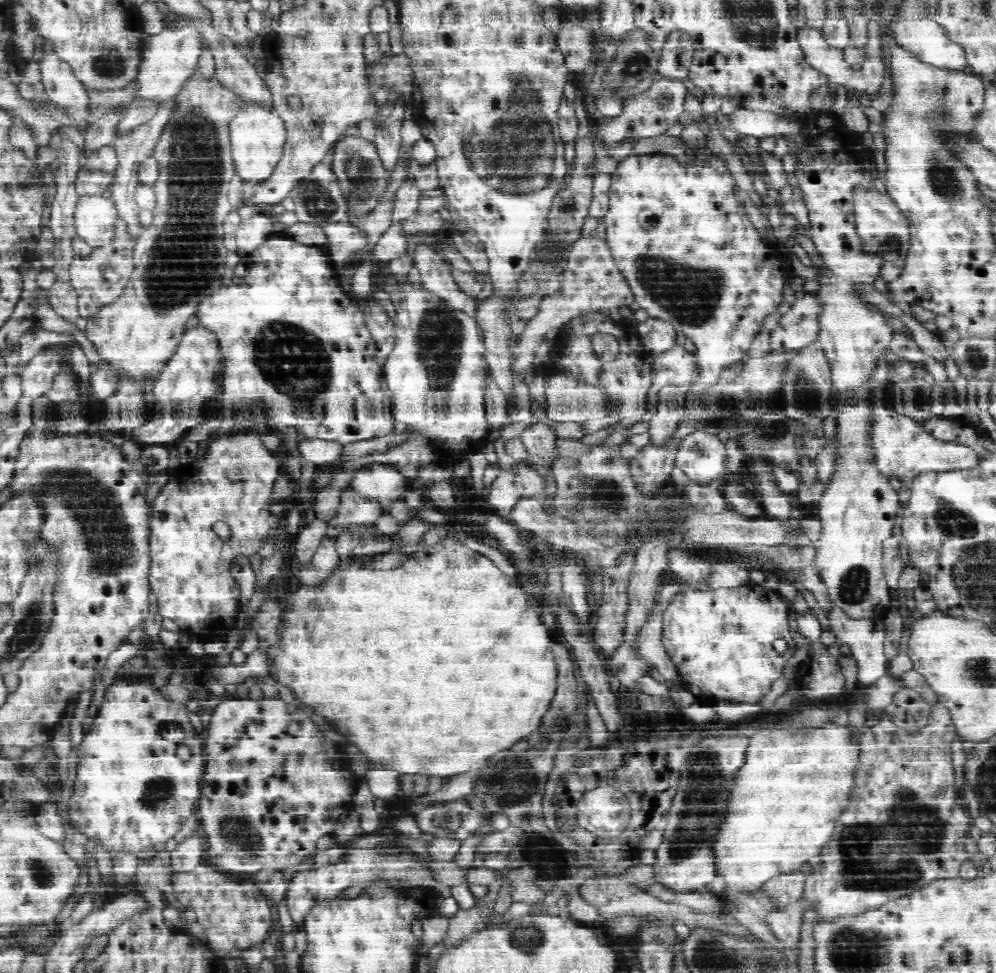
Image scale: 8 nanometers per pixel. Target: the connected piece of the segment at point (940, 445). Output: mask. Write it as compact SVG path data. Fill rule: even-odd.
M879 388L873 398L877 407L874 412L872 439L874 439L874 447L878 454L878 465L888 478L894 474L906 484L910 484L918 468L974 468L980 464L980 454L976 452L976 448L962 442L934 440L932 436L926 436L925 432L918 432L918 425L914 419L888 412L884 408Z

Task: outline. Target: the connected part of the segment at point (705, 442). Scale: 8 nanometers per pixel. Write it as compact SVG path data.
M692 431L676 445L675 466L698 484L716 484L727 472L726 445L714 434Z

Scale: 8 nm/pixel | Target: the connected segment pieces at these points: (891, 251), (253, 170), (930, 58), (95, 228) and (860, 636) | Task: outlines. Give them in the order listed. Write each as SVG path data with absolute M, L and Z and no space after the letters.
M856 184L852 190L852 208L854 208L854 220L856 220L856 232L860 238L860 244L866 252L882 258L882 260L904 260L908 254L908 230L910 222L906 214L898 208L894 198L888 192L880 192L872 186Z
M247 102L247 108L231 121L229 130L231 155L236 174L242 180L246 191L250 192L274 175L286 144L284 122L276 112L268 112Z
M933 18L902 20L894 26L894 33L896 33L896 41L900 45L910 49L913 53L920 55L920 59L926 63L934 64L940 68L952 69L957 71L970 71L968 64L968 55L964 45L950 39L946 27L942 26Z
M101 194L78 195L73 204L76 232L94 248L110 242L113 222L118 216L110 198Z
M834 608L828 618L838 643L847 644L850 655L856 659L857 682L860 687L874 684L888 674L890 660L885 654L885 630L880 624L872 624L868 619L852 621L842 615L838 608Z

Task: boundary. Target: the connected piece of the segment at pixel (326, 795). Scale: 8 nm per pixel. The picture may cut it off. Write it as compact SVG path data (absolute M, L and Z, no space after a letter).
M230 694L222 697L222 702L212 710L211 720L204 738L206 770L200 780L202 796L196 804L198 818L202 818L200 826L206 838L204 852L208 864L228 878L240 878L252 876L264 868L282 870L306 862L316 852L320 836L332 834L340 816L356 808L355 804L336 802L340 798L334 796L334 790L322 786L322 770L330 770L332 760L340 752L335 743L322 736L306 708L297 702L288 704L278 698L254 701Z

